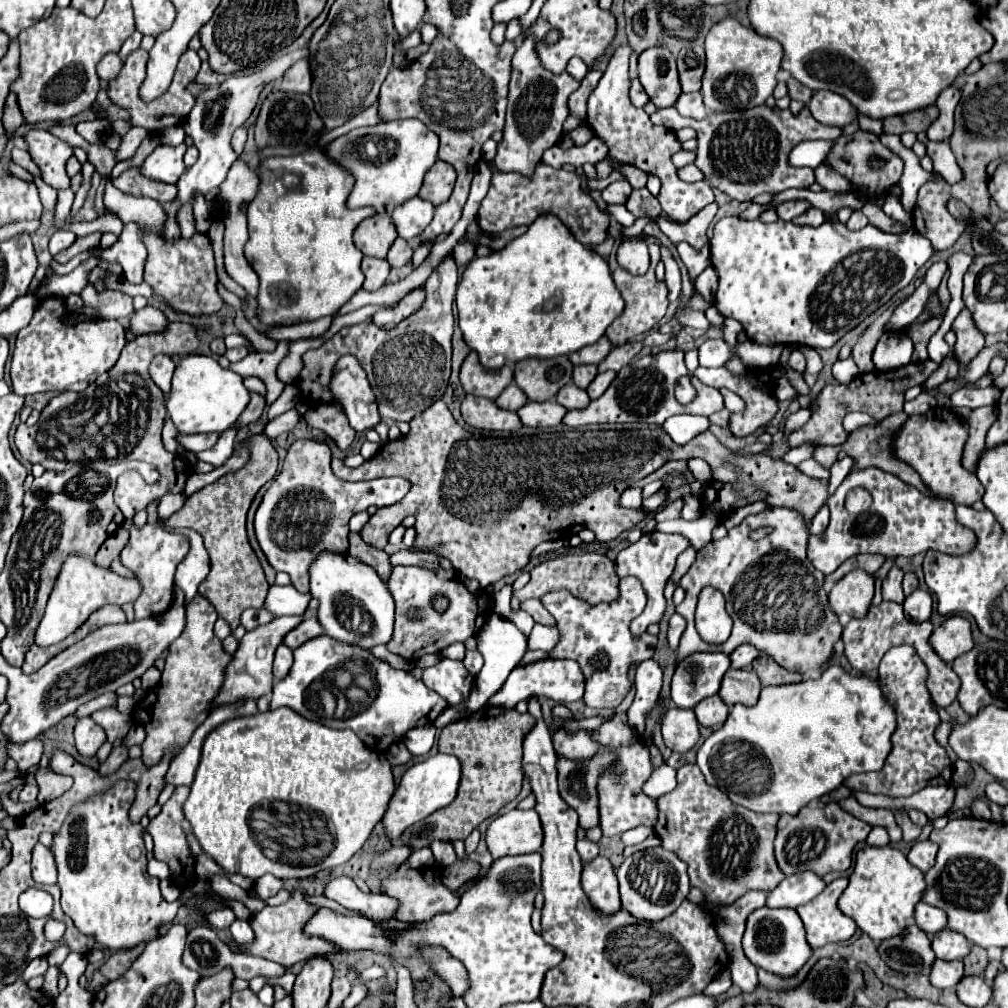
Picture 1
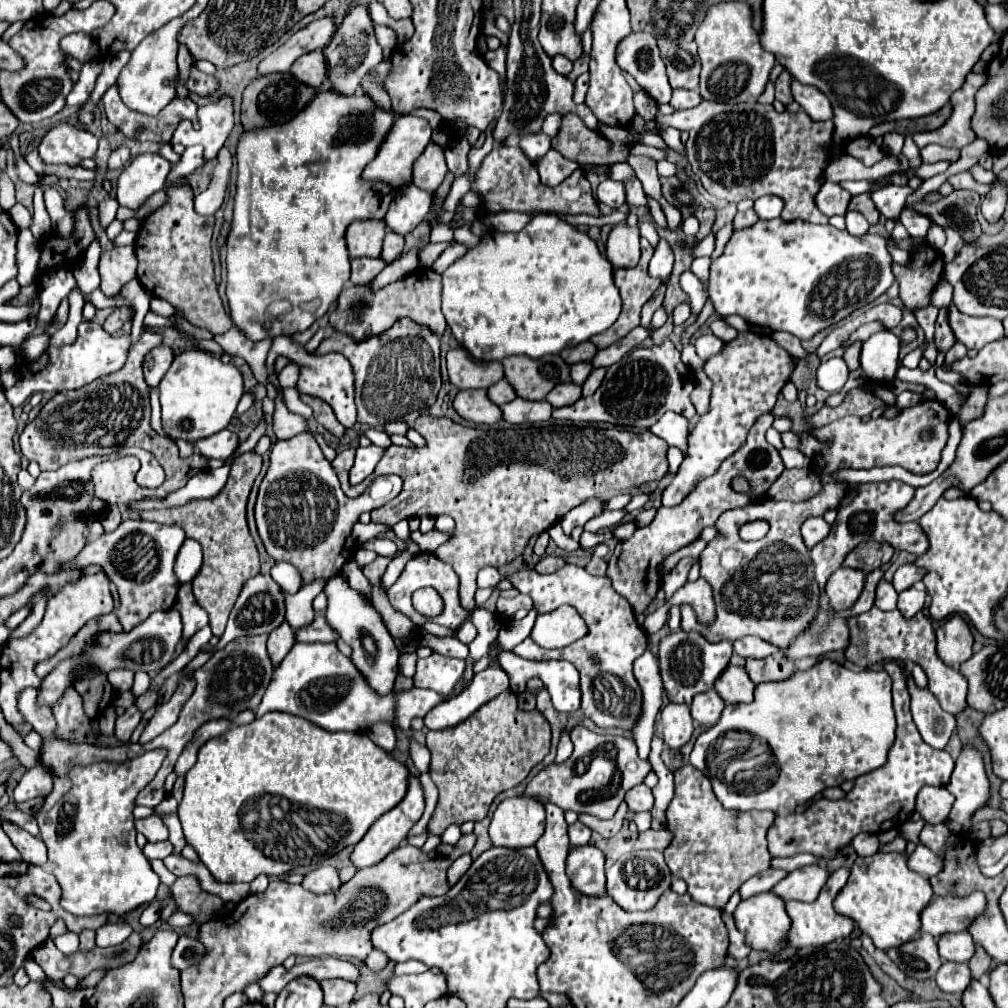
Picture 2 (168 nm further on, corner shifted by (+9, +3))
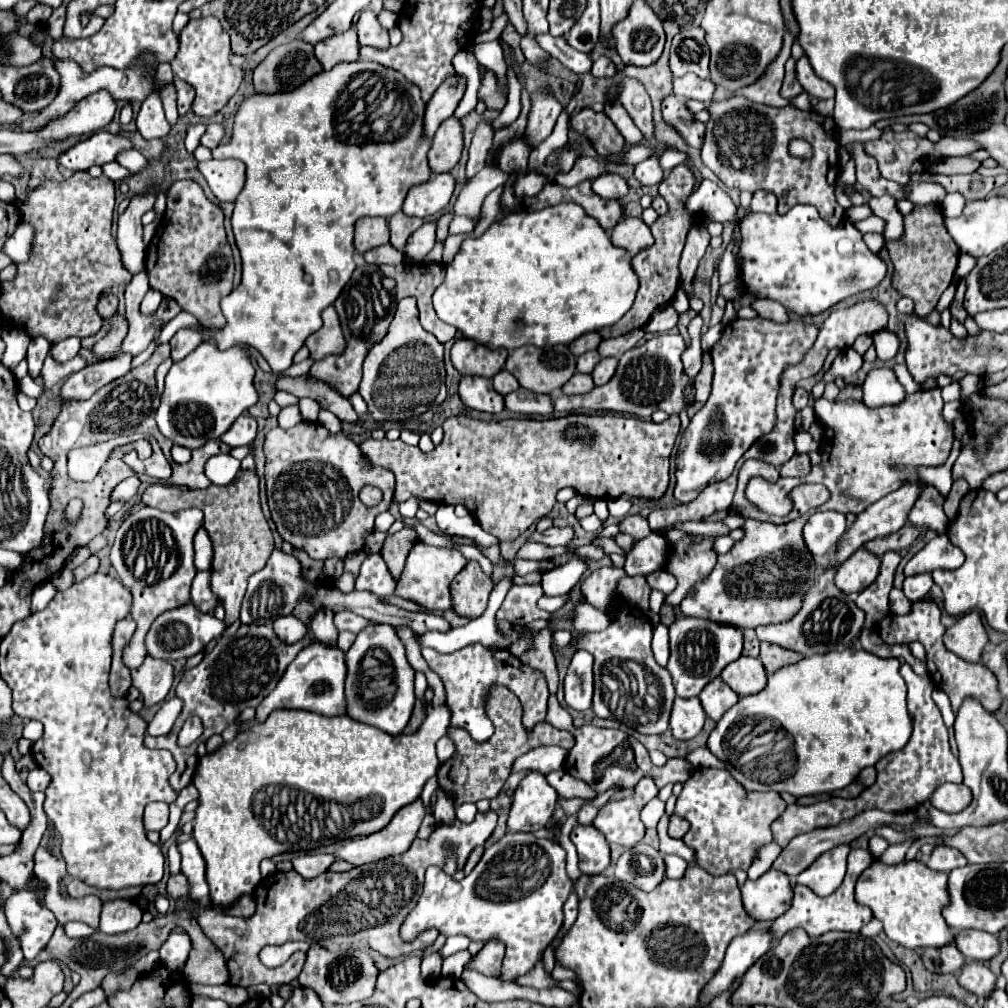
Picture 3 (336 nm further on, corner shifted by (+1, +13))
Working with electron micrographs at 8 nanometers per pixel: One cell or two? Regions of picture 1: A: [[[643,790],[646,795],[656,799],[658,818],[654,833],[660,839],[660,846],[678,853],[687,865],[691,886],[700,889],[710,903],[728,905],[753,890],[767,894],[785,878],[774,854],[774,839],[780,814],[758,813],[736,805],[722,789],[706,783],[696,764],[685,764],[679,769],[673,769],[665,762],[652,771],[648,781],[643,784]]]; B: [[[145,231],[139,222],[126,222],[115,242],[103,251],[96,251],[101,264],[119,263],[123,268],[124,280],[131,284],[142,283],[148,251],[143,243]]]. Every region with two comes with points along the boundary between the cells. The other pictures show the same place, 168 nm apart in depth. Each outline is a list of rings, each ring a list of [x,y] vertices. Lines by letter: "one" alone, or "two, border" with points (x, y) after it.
A: two, border (676, 769), (675, 786), (664, 792), (656, 800)
B: one

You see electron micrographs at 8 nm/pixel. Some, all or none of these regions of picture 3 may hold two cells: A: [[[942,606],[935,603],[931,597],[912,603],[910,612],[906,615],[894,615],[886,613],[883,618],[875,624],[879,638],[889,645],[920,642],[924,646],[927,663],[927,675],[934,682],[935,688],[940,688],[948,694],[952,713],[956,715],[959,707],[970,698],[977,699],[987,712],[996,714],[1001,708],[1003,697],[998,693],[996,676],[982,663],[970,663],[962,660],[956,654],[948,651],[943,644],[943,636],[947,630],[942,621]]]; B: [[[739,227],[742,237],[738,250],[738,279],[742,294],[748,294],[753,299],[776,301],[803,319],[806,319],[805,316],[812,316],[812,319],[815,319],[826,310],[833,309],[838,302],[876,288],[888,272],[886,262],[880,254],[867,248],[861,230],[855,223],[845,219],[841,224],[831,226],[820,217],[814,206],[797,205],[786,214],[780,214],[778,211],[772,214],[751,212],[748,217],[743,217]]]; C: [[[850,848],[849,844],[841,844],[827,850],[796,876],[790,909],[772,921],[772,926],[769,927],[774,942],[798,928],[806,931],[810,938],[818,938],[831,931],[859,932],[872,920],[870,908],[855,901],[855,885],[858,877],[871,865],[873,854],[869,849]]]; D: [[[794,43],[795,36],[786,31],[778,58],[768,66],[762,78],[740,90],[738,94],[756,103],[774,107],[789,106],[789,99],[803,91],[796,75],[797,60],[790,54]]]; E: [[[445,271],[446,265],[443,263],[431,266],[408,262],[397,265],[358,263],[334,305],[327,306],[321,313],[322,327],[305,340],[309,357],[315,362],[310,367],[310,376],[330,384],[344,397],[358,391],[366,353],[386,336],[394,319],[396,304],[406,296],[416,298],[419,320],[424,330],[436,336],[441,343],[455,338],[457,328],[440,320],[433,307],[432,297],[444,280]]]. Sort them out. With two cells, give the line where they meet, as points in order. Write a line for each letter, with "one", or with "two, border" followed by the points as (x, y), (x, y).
A: one
B: one
C: two, border (851, 850), (846, 857), (841, 884), (827, 896), (818, 895), (806, 885), (794, 885)
D: two, border (790, 56), (784, 63), (784, 77), (779, 91), (783, 97), (788, 99)
E: two, border (333, 305), (345, 341), (344, 349), (340, 354), (327, 355), (315, 363)

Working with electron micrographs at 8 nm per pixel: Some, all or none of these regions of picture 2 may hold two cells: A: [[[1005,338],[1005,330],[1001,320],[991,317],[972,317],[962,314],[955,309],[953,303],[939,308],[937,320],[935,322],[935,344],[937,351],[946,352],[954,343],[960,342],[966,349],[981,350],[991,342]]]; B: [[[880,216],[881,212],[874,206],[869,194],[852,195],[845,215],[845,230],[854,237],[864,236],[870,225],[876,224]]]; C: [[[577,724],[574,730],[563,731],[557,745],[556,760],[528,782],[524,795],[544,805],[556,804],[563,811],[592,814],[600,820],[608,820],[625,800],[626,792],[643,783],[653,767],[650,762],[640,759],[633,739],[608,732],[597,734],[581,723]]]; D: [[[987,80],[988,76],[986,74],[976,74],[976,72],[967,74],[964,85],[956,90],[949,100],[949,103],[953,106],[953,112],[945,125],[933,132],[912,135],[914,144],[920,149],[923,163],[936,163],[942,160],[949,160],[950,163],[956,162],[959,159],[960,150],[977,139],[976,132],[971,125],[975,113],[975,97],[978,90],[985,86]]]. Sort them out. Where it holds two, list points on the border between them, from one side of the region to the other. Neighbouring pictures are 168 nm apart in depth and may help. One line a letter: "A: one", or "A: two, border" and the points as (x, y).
A: two, border (949, 306), (947, 314), (948, 323), (956, 340)
B: two, border (848, 211), (859, 211), (870, 224)
C: two, border (569, 730), (568, 737), (572, 742), (569, 758), (561, 764), (553, 764)
D: two, border (920, 149), (930, 143), (938, 143), (945, 148), (959, 150)

